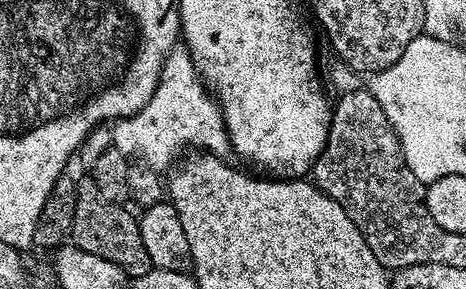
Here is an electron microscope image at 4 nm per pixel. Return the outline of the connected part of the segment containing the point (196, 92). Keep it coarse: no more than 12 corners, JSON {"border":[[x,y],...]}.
{"border":[[176,45],[109,139],[166,172],[183,147],[231,151],[223,112]]}

